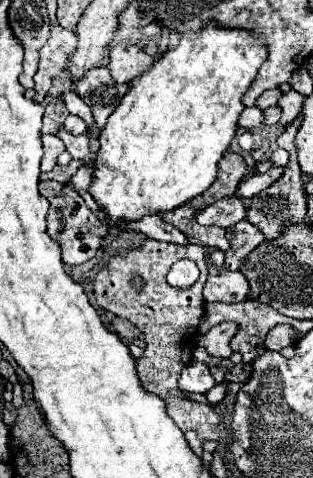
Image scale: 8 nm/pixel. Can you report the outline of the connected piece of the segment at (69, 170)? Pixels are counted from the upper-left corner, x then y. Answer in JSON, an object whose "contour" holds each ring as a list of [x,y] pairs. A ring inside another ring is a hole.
{"contour":[[[71,160],[67,166],[63,166],[63,168],[53,168],[49,174],[41,174],[41,180],[57,180],[57,182],[61,182],[61,184],[67,184],[69,182],[69,178],[71,178],[71,174],[79,168],[79,166],[83,166],[81,162],[77,162],[77,160]]]}

